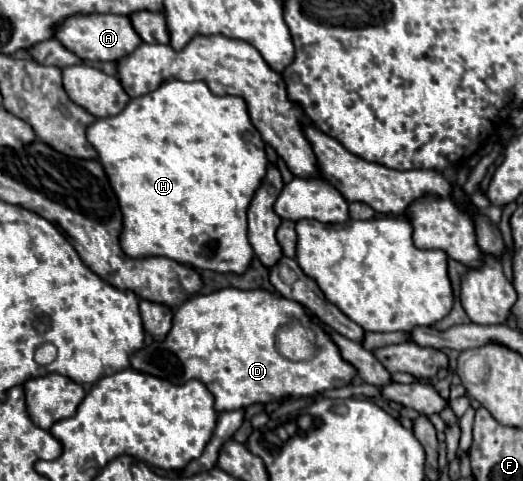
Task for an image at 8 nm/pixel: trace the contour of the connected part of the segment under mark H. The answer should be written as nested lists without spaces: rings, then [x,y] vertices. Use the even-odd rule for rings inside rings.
[[[167,81],[163,83],[157,91],[135,97],[129,101],[129,105],[125,107],[125,111],[121,111],[115,117],[107,117],[107,119],[97,119],[89,129],[87,129],[87,139],[89,143],[95,147],[95,151],[99,153],[99,161],[103,163],[107,177],[111,181],[111,187],[119,199],[119,207],[123,211],[123,235],[121,235],[121,247],[123,251],[133,257],[133,259],[145,259],[145,257],[169,257],[177,263],[195,267],[195,269],[209,269],[209,271],[217,271],[217,273],[235,273],[235,275],[243,275],[249,265],[251,259],[255,257],[249,241],[247,241],[247,207],[251,205],[251,195],[255,195],[255,191],[261,187],[263,175],[267,173],[267,155],[265,155],[265,141],[261,139],[261,135],[257,135],[255,127],[251,125],[249,119],[249,111],[247,111],[247,103],[241,97],[235,95],[213,95],[211,89],[207,87],[207,83],[203,81],[193,81],[193,83],[185,83],[185,81]],[[243,131],[251,131],[255,133],[253,139],[253,151],[249,147],[249,143],[243,141]]]

